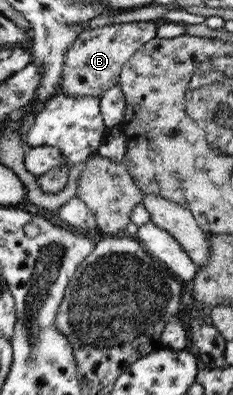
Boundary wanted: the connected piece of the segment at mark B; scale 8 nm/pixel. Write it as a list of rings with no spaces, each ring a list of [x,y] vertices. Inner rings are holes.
[[[150,20],[108,24],[81,32],[65,51],[59,93],[101,98],[106,89],[118,85],[121,69],[143,43],[156,36],[157,26],[159,21]]]

